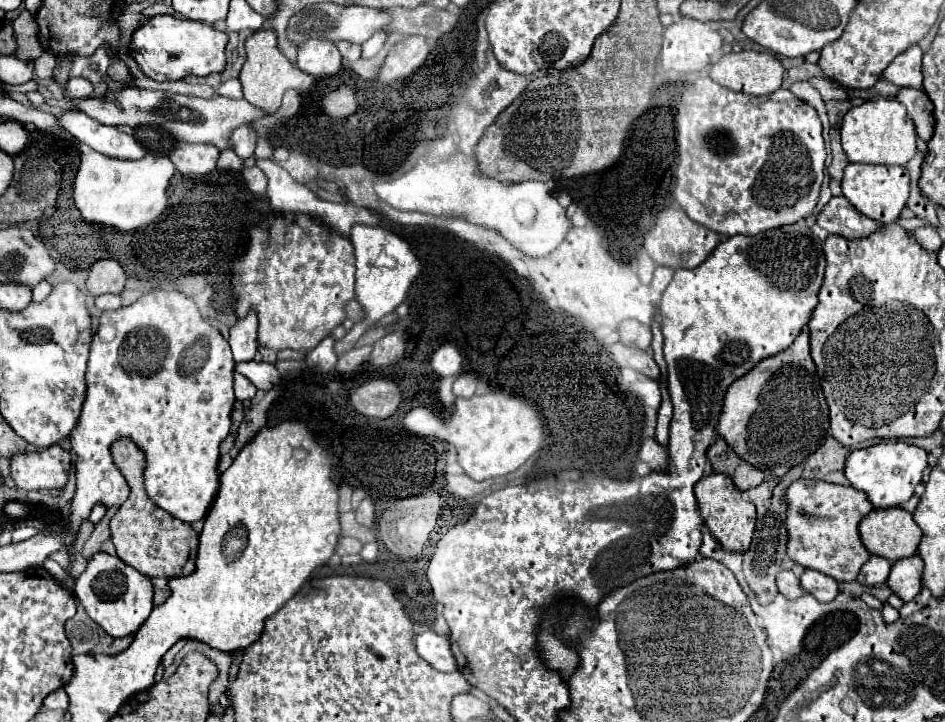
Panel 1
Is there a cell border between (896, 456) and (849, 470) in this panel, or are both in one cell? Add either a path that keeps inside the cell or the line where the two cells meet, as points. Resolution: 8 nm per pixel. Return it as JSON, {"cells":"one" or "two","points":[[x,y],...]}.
{"cells":"one","points":[[878,455],[869,464]]}

